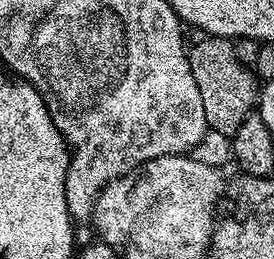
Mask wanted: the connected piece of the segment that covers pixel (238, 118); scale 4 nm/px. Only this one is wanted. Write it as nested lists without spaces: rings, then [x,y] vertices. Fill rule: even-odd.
[[[217,35],[200,37],[196,44],[188,47],[190,73],[198,85],[202,96],[202,109],[206,109],[206,121],[213,132],[230,137],[242,125],[248,115],[253,114],[258,103],[258,82],[252,76],[253,68],[238,61],[231,39]]]

